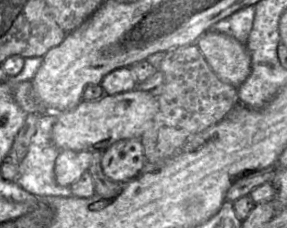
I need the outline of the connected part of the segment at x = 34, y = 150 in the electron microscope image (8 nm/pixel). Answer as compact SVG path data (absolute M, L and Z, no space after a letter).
M47 111L39 116L27 153L18 164L16 183L36 196L72 195L70 187L58 185L54 175L55 160L60 151L52 141L52 129L57 115L58 113Z

